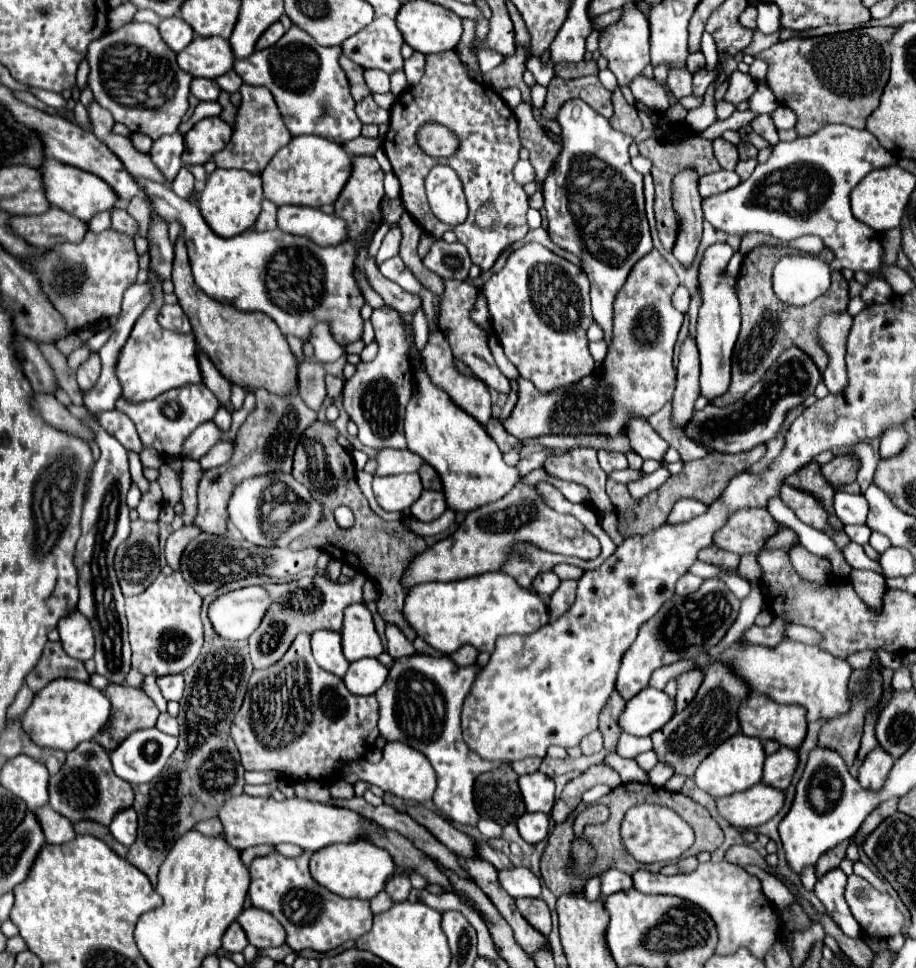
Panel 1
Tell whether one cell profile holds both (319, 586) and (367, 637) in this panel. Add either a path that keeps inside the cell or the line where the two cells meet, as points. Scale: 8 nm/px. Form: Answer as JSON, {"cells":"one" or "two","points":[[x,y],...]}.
{"cells":"two","points":[[341,632],[343,628],[344,610],[348,606],[351,606],[352,604],[363,602]]}

